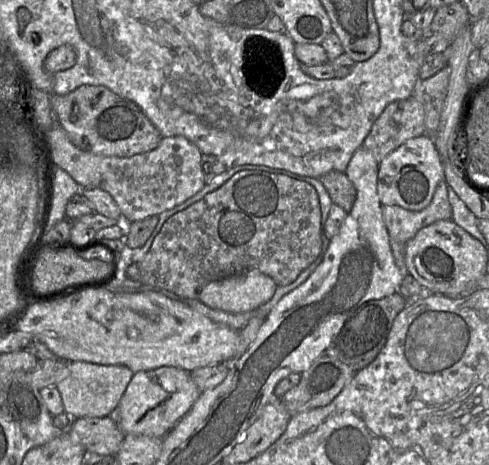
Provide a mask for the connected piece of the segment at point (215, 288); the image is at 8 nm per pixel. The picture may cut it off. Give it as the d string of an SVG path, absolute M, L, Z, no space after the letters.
M257 269L207 283L199 300L228 313L254 312L274 295L276 283Z

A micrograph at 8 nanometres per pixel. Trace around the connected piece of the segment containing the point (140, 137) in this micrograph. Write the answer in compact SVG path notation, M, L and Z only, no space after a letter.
M83 85L67 95L52 95L55 120L80 150L102 156L131 157L156 149L162 136L141 108L105 86Z

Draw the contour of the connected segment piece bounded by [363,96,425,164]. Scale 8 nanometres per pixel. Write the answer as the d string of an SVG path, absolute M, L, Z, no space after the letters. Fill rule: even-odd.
M413 96L388 104L363 142L378 164L407 140L425 134L425 111Z

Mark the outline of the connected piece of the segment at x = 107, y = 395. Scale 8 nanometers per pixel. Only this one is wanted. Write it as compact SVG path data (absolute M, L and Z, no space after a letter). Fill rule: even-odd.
M69 362L69 375L56 385L65 412L74 419L107 417L119 405L134 372L122 365L100 365L89 362Z

